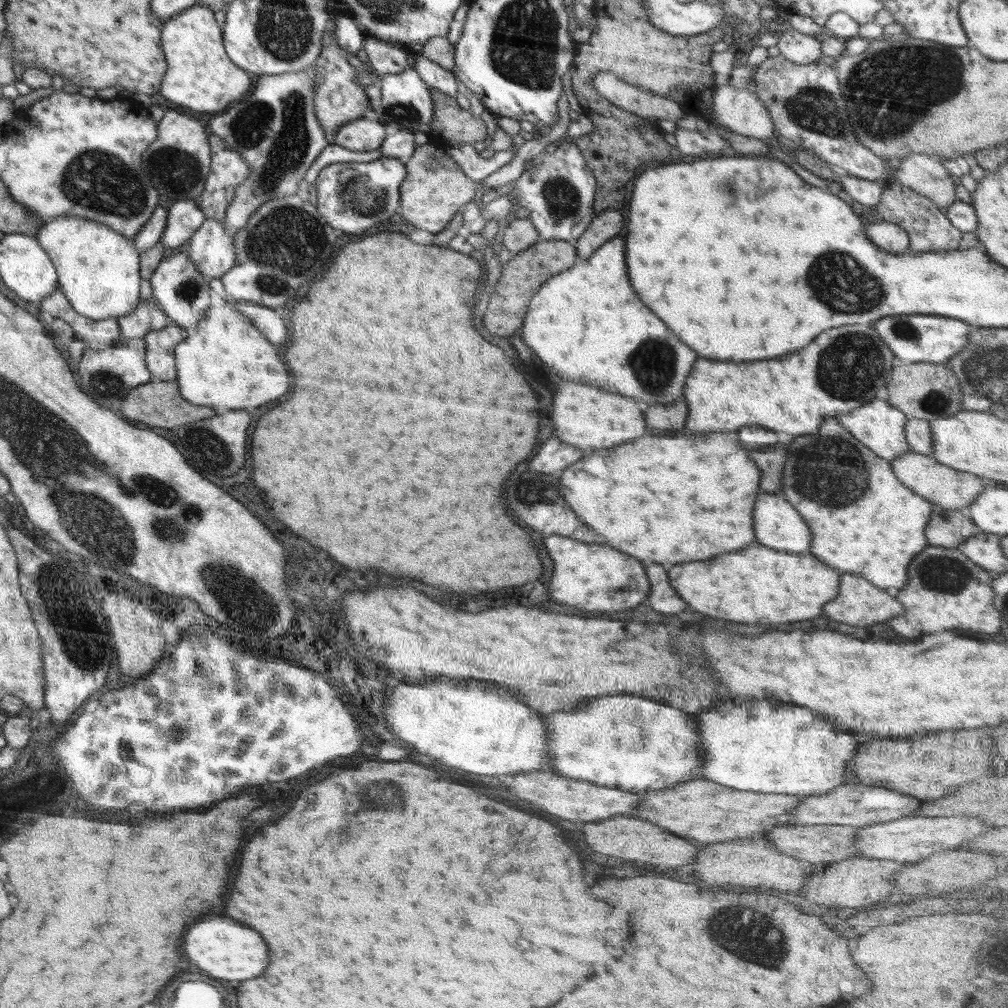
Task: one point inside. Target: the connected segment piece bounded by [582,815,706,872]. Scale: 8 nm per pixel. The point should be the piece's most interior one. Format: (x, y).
(629, 837)

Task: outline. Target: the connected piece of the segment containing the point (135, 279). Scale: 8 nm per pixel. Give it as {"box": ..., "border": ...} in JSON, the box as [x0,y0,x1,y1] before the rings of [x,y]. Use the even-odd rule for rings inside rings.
{"box":[35,216,140,320],"border":[[[63,216],[48,221],[38,230],[38,234],[35,235],[36,239],[44,240],[44,248],[48,248],[48,252],[52,252],[52,260],[56,260],[56,264],[60,264],[60,276],[64,276],[64,280],[60,280],[59,290],[68,297],[68,301],[72,304],[72,307],[76,308],[80,314],[86,317],[92,317],[94,320],[104,320],[110,317],[123,317],[130,312],[134,311],[138,306],[138,296],[140,296],[140,256],[138,256],[138,249],[136,244],[130,238],[124,238],[122,233],[116,231],[108,225],[100,223],[100,221],[92,221],[84,219],[84,217],[78,216]]]}

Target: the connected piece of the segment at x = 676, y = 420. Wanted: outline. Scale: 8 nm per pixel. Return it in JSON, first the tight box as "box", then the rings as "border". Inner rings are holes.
{"box":[644,398,688,436],"border":[[[684,398],[678,399],[666,405],[651,405],[644,413],[644,420],[648,428],[653,428],[648,431],[648,434],[656,436],[674,435],[674,432],[681,431],[685,428],[686,420],[688,418],[688,403]]]}

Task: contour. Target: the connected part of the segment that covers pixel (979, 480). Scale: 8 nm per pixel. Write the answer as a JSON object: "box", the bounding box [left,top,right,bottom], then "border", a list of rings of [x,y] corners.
{"box":[890,451,989,511],"border":[[[912,451],[891,460],[890,467],[894,475],[906,487],[910,487],[912,491],[934,505],[948,510],[961,509],[964,511],[989,485],[982,477],[946,466],[932,458],[931,455],[921,455]]]}

